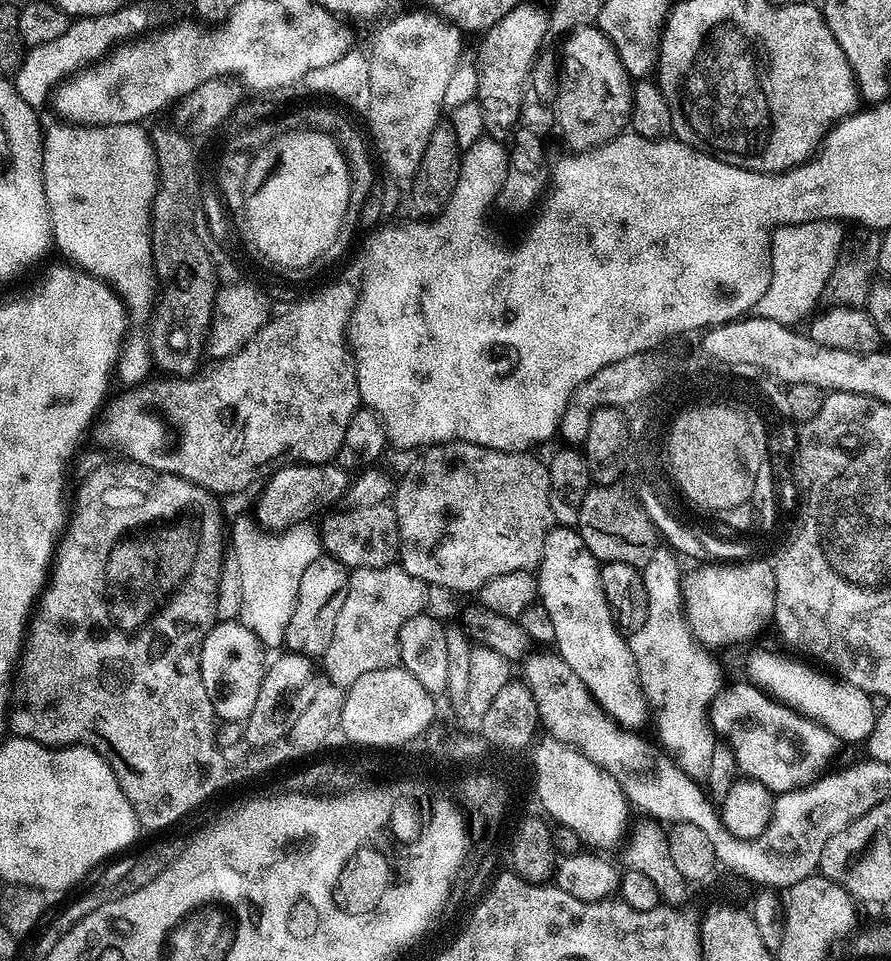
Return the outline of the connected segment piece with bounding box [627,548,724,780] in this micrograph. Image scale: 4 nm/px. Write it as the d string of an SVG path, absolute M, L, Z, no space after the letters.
M664 548L657 549L650 562L643 565L643 585L647 590L647 620L641 629L629 633L627 642L634 656L641 695L647 707L652 708L654 726L659 738L657 741L687 776L695 780L704 780L709 774L710 754L714 743L710 717L711 704L724 686L722 668L713 657L715 655L696 640L683 618L680 588L682 567L680 568L677 562L679 559L671 551L668 552L664 551Z

